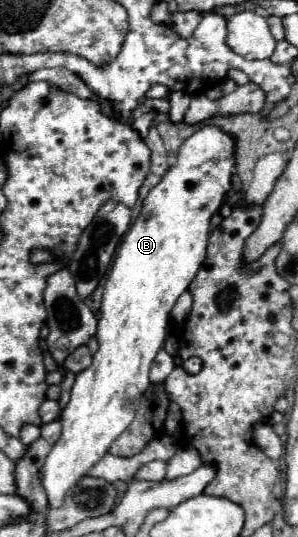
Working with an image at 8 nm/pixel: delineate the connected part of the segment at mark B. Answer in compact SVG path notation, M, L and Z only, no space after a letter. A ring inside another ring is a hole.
M213 124L193 132L179 146L177 162L147 194L139 218L127 230L103 290L97 328L99 350L93 354L93 364L75 378L71 400L59 418L63 434L41 468L49 506L61 506L67 490L107 454L111 442L133 422L139 398L151 384L149 368L163 348L171 308L201 268L211 216L231 190L235 144L231 134Z

